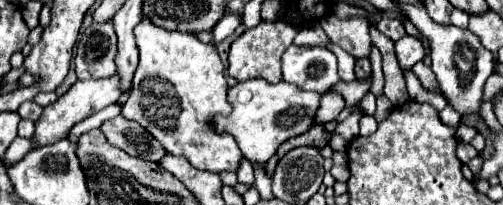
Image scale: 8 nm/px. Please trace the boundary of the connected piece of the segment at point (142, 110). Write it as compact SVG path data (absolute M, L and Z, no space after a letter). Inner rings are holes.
M142 19L134 35L140 49L140 63L134 73L132 95L124 103L122 115L140 123L168 153L186 157L198 169L208 169L212 173L236 171L242 153L234 137L212 129L212 121L218 115L232 111L224 65L216 49L200 43L190 33L156 27L150 19Z

